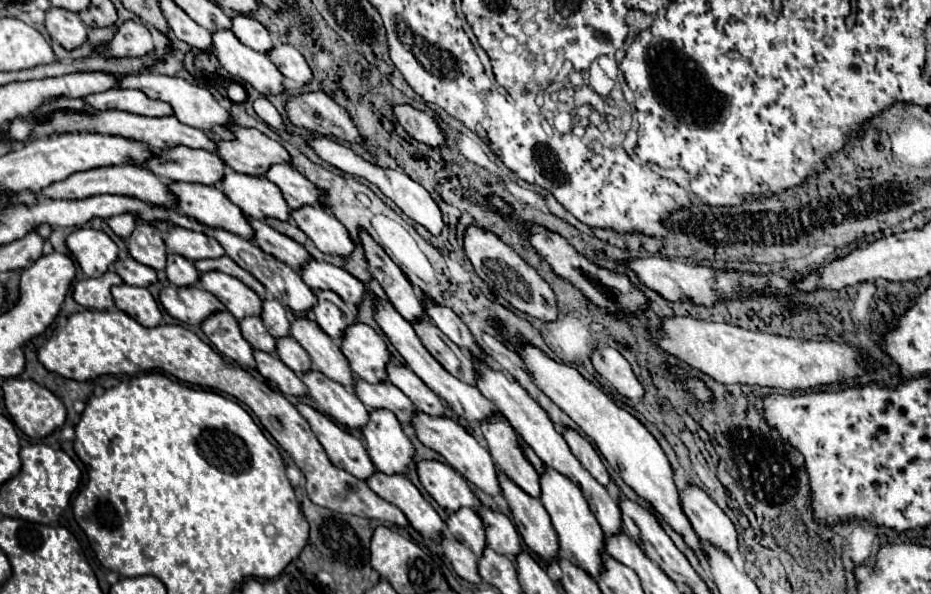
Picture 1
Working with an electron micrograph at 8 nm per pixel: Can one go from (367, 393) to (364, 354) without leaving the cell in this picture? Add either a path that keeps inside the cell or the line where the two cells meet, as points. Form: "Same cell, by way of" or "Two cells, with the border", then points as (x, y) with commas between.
Two cells, with the border (355, 376), (361, 377), (362, 379), (364, 379), (364, 381), (368, 381), (368, 383), (373, 384), (387, 380)

